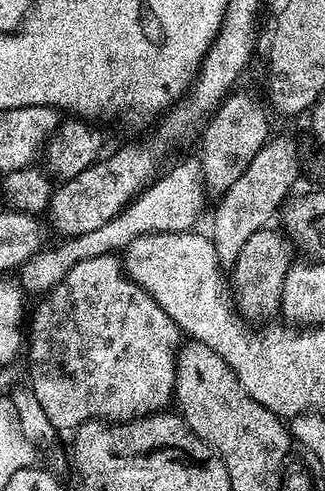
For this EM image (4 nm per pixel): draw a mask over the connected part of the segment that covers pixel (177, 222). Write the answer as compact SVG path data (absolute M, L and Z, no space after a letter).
M193 157L181 162L150 182L141 194L121 210L115 220L107 223L94 231L84 232L83 235L66 238L61 245L51 251L43 249L29 261L23 263L18 270L20 286L28 293L43 295L54 286L64 282L66 274L75 263L83 259L104 257L124 250L135 238L149 233L184 233L192 230L197 217L203 209L203 203L207 198L204 181L202 179L201 163Z

